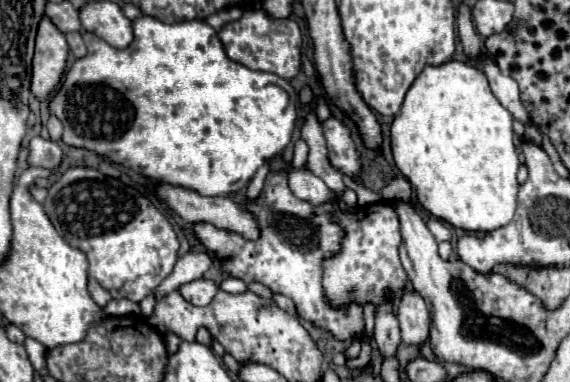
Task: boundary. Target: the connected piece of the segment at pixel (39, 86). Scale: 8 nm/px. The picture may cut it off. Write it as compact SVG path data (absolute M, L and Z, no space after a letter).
M42 18L36 34L36 54L32 62L32 94L38 100L48 100L60 86L68 60L68 42L64 34Z

